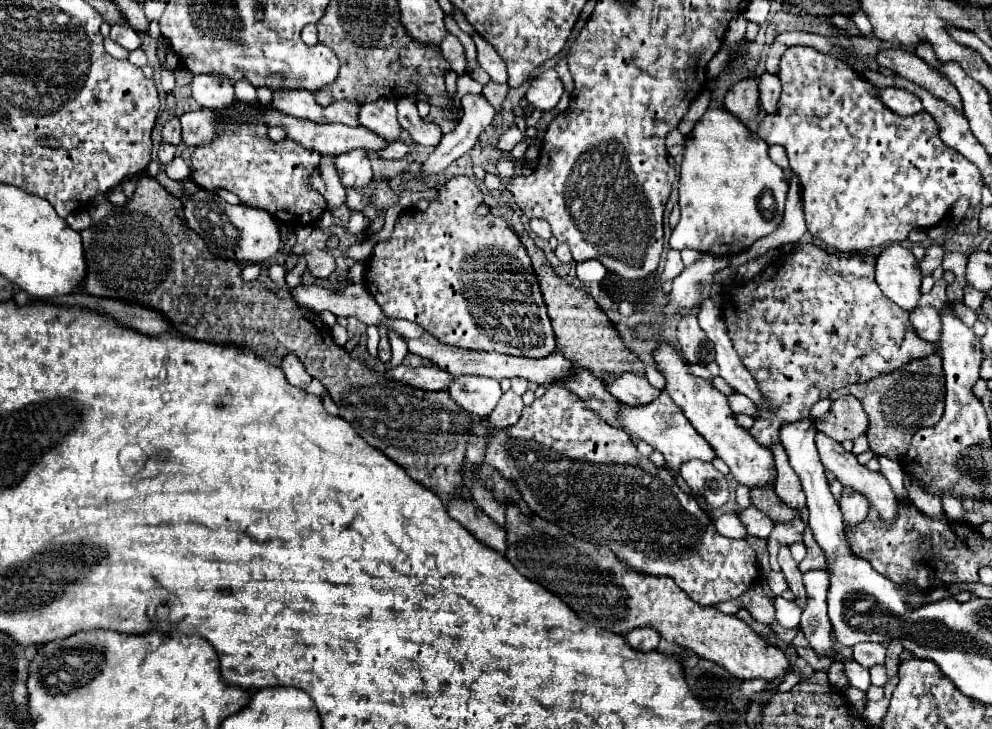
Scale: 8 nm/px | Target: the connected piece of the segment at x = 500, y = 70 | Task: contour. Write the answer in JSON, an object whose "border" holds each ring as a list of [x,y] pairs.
{"border":[[[479,34],[473,36],[475,42],[483,42],[477,46],[477,60],[479,60],[479,66],[491,76],[493,82],[507,82],[507,70],[505,70],[505,62],[499,58],[499,54],[495,52],[495,48],[491,44],[487,44],[487,40]]]}

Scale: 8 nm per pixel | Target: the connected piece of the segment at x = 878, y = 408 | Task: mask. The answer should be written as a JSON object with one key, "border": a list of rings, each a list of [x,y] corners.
{"border":[[[933,352],[929,354],[929,358],[919,358],[917,362],[901,366],[901,370],[875,376],[869,382],[849,384],[847,390],[861,400],[869,416],[869,428],[865,436],[869,440],[871,450],[879,456],[901,460],[909,448],[911,436],[921,428],[937,424],[943,416],[945,374],[941,366],[941,354]]]}

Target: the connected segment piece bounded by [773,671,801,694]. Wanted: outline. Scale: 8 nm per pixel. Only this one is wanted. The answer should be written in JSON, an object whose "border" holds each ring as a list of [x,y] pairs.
{"border":[[[794,671],[785,676],[784,681],[773,691],[773,694],[784,693],[801,681],[801,676]]]}

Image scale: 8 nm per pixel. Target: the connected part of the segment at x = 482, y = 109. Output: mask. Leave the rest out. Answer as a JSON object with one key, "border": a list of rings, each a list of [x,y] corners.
{"border":[[[465,94],[461,98],[461,104],[463,104],[461,122],[455,126],[455,130],[451,130],[449,134],[443,134],[441,144],[421,164],[419,176],[423,180],[445,172],[445,168],[453,160],[467,154],[475,146],[479,134],[491,124],[495,108],[487,102],[483,94]]]}

